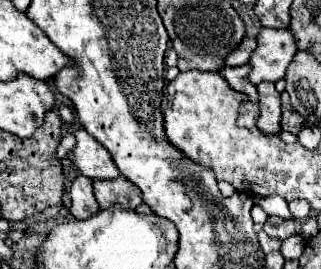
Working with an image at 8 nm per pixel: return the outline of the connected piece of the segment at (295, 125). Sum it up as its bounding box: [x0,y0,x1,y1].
[280,92,304,134]

